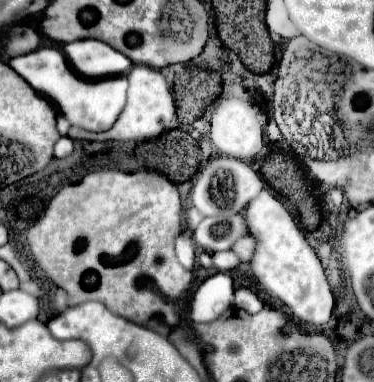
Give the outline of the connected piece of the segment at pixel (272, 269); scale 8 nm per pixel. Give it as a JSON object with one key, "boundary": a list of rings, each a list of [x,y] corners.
{"boundary":[[[265,188],[255,200],[249,202],[245,220],[249,226],[249,234],[257,240],[257,252],[251,260],[251,272],[257,284],[267,290],[269,296],[279,298],[289,308],[293,318],[315,326],[327,324],[333,314],[335,298],[321,260],[305,240],[289,210],[271,194],[269,188]]]}

